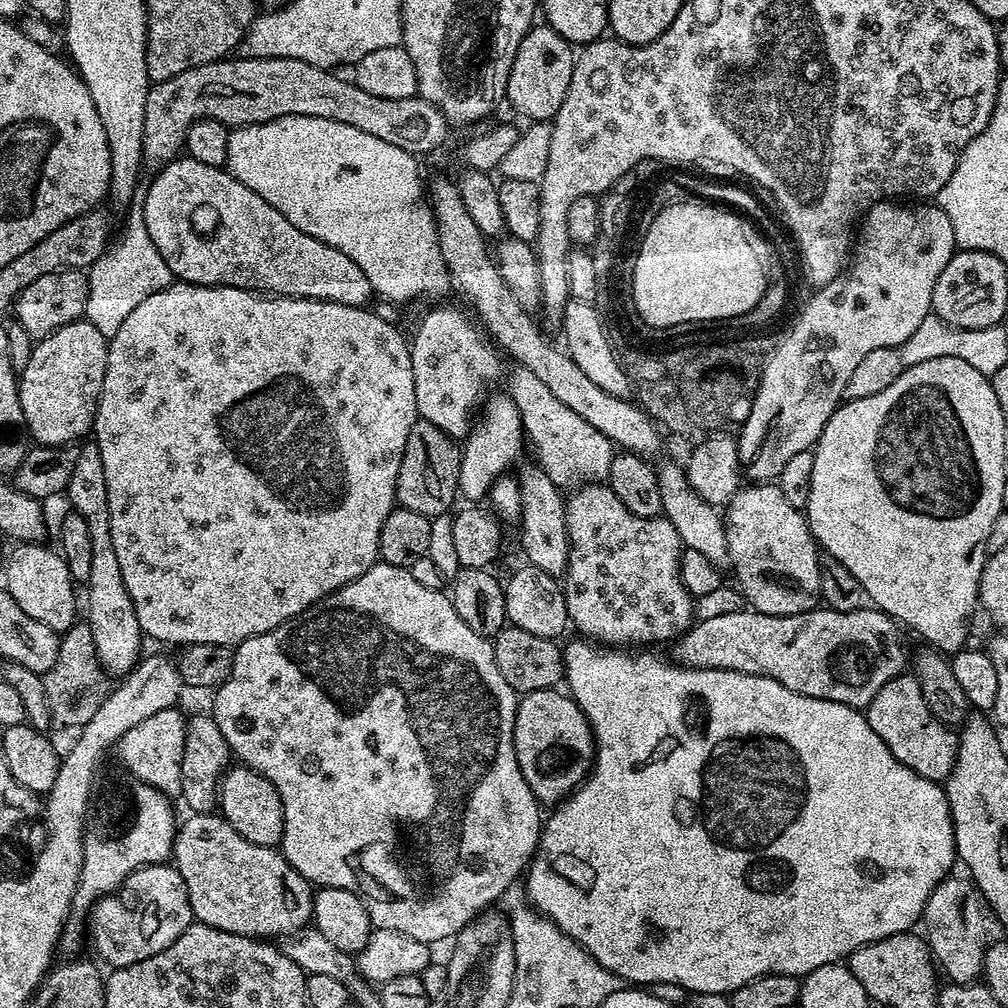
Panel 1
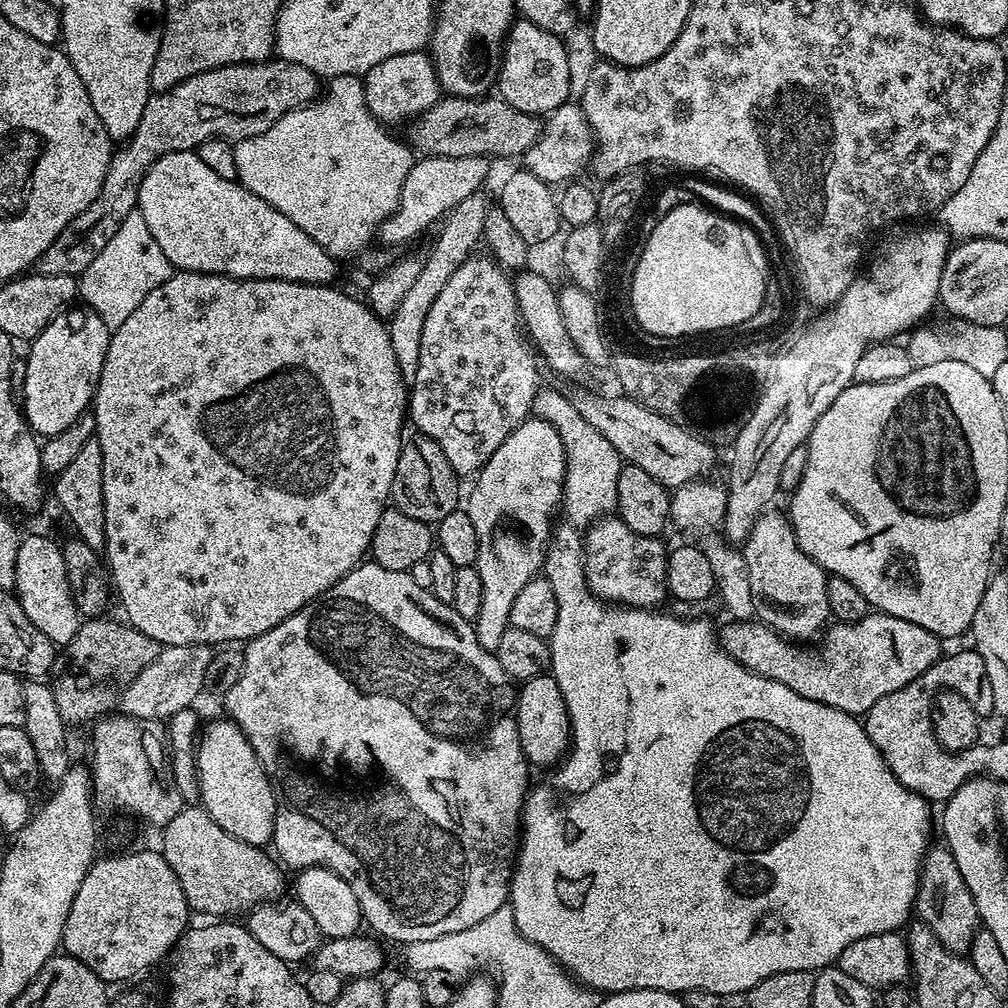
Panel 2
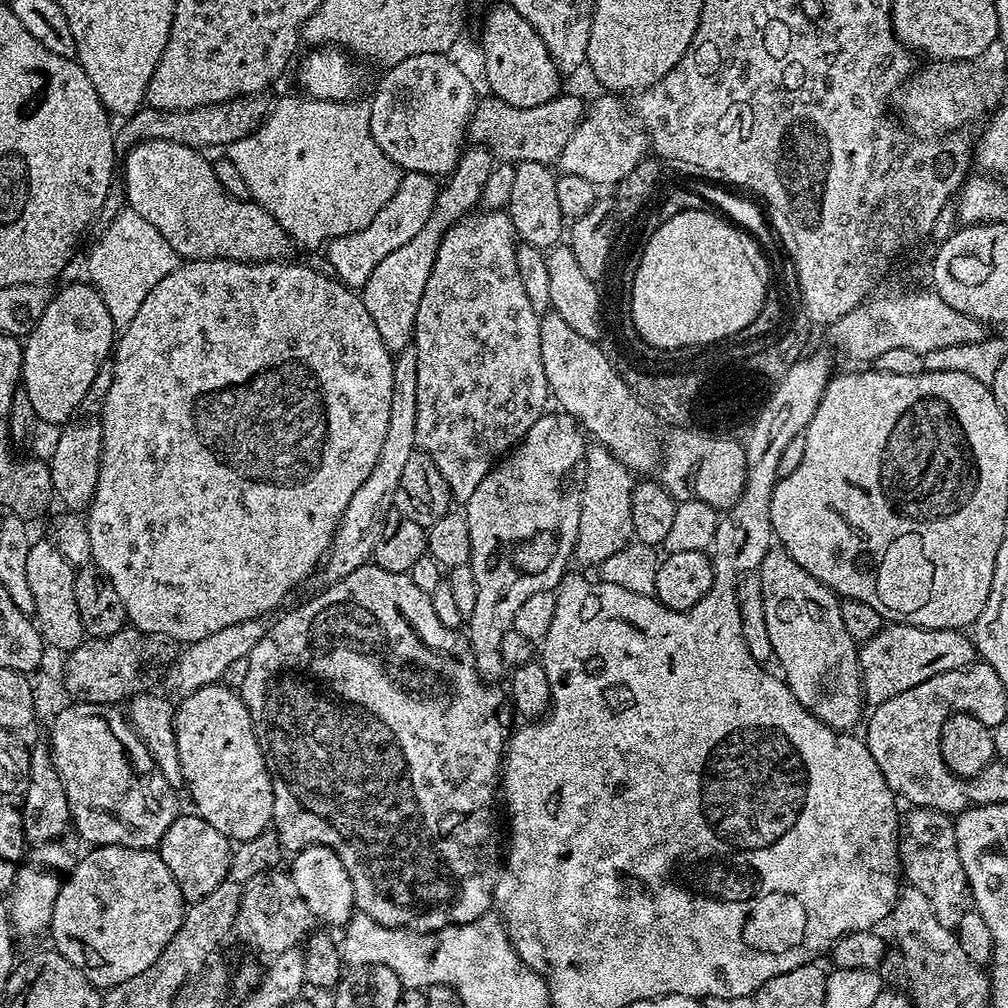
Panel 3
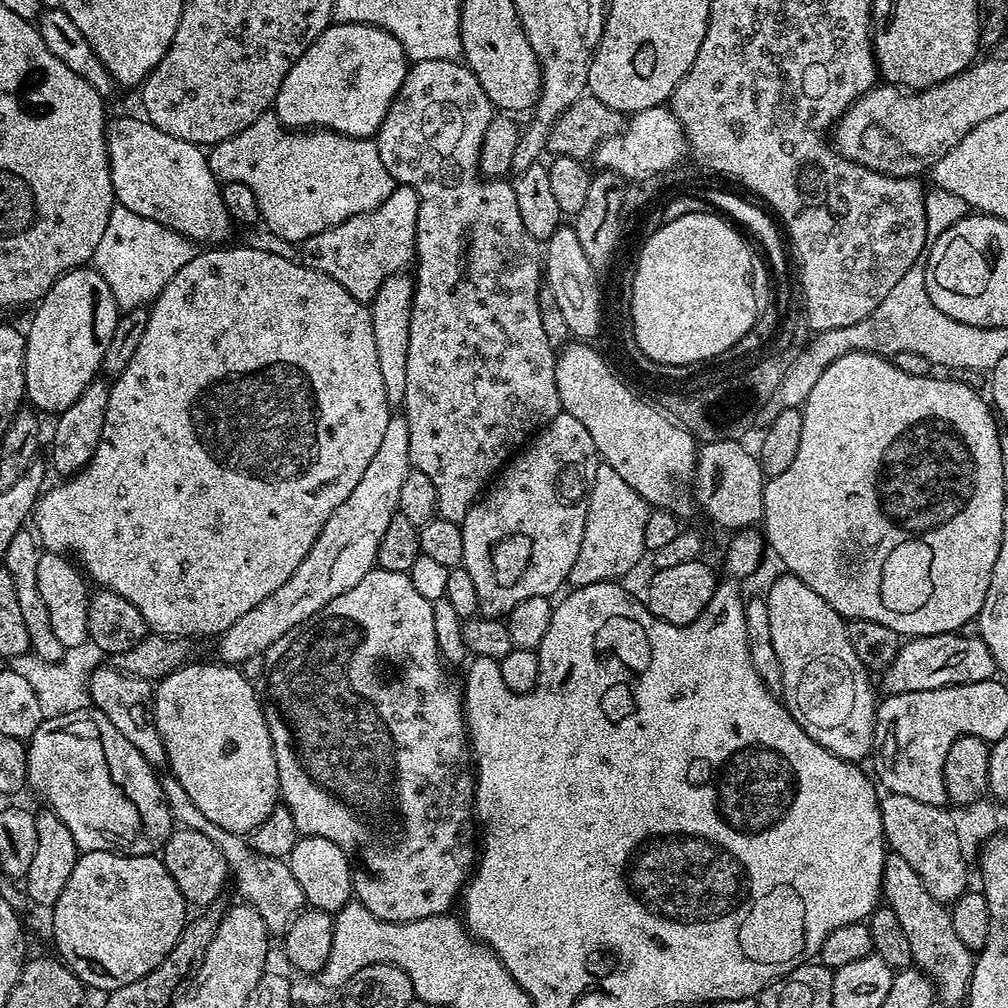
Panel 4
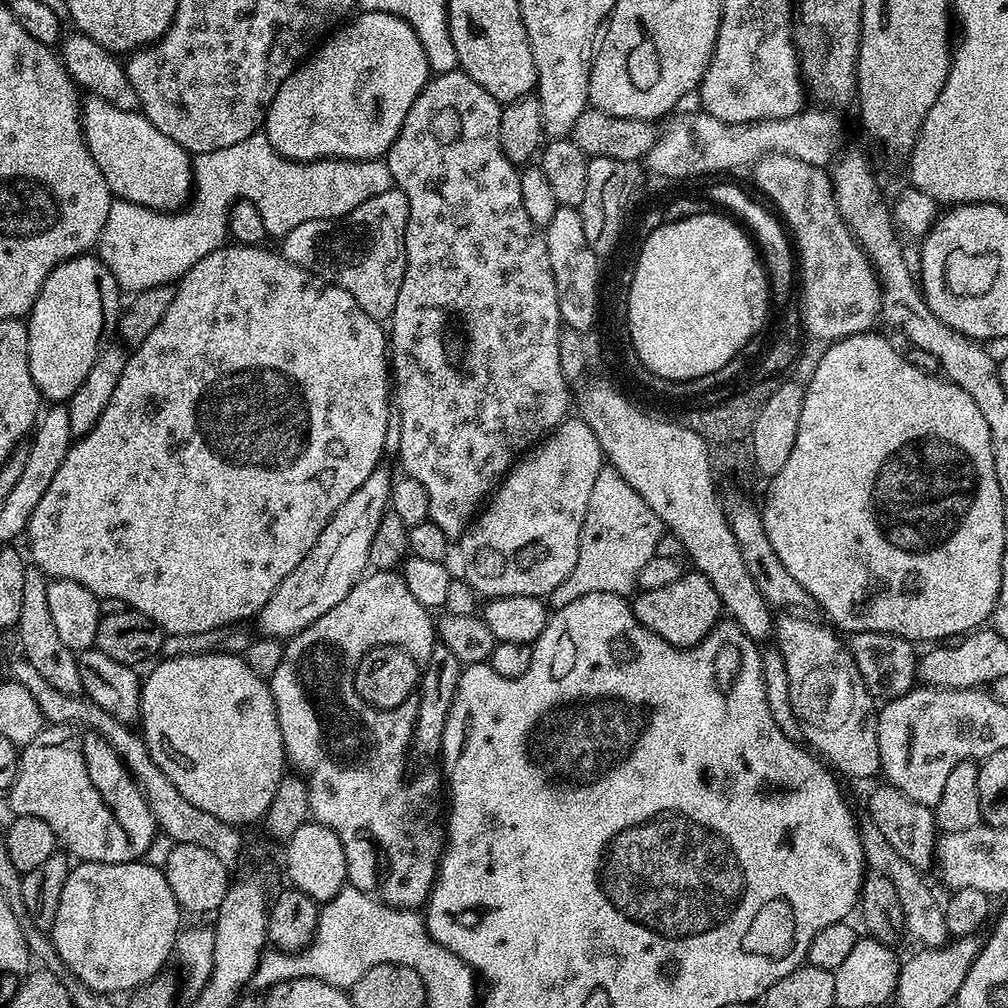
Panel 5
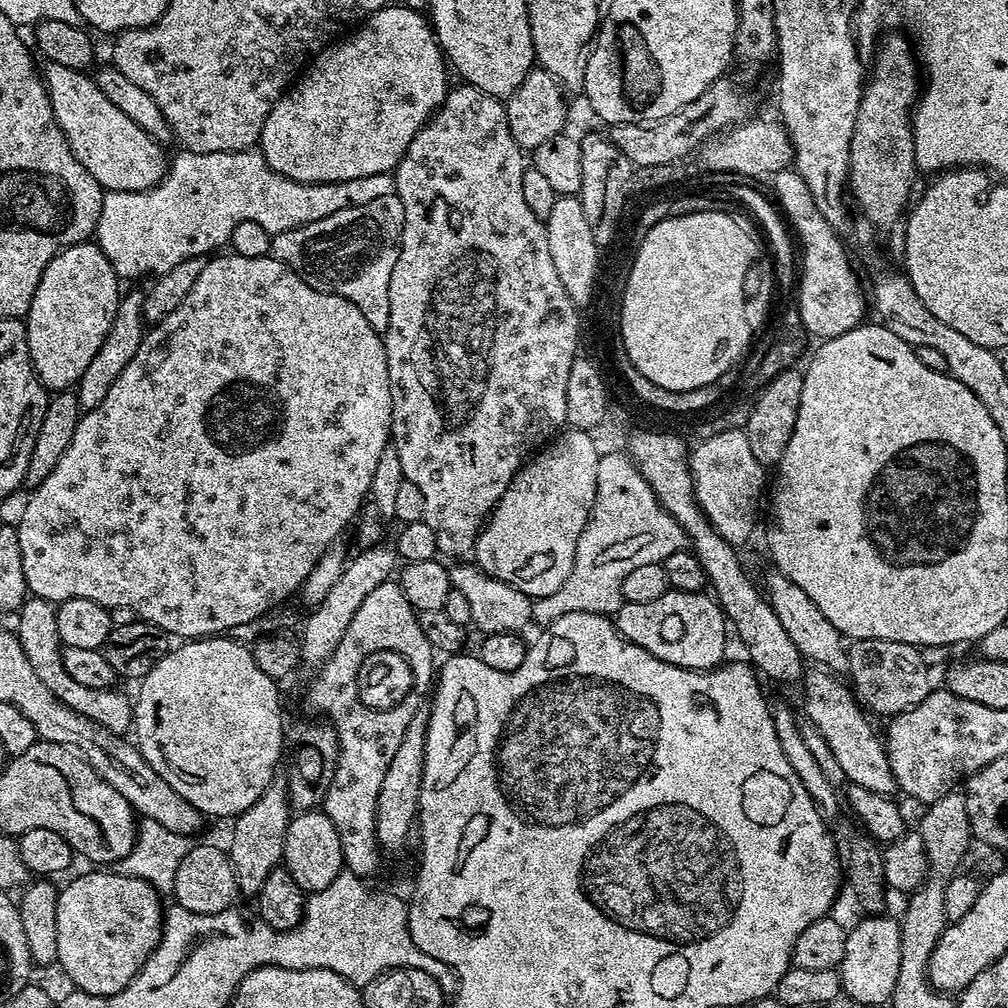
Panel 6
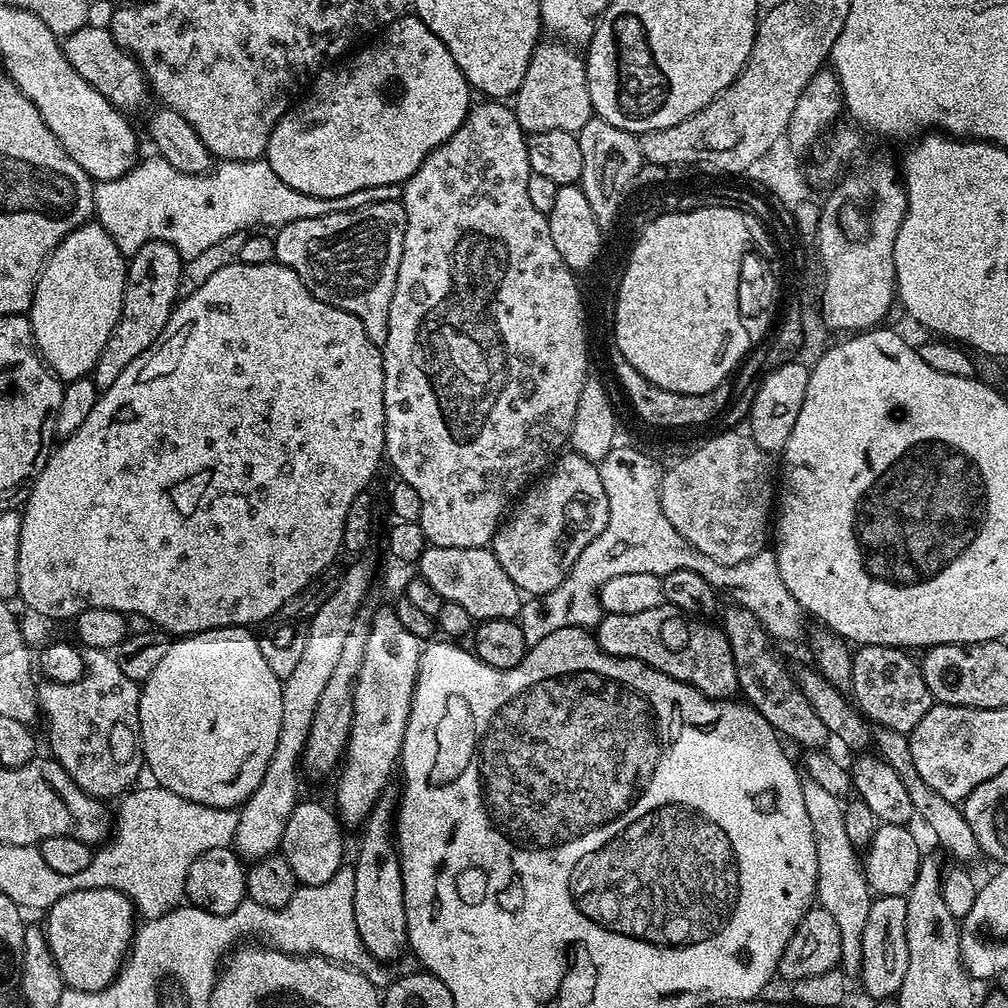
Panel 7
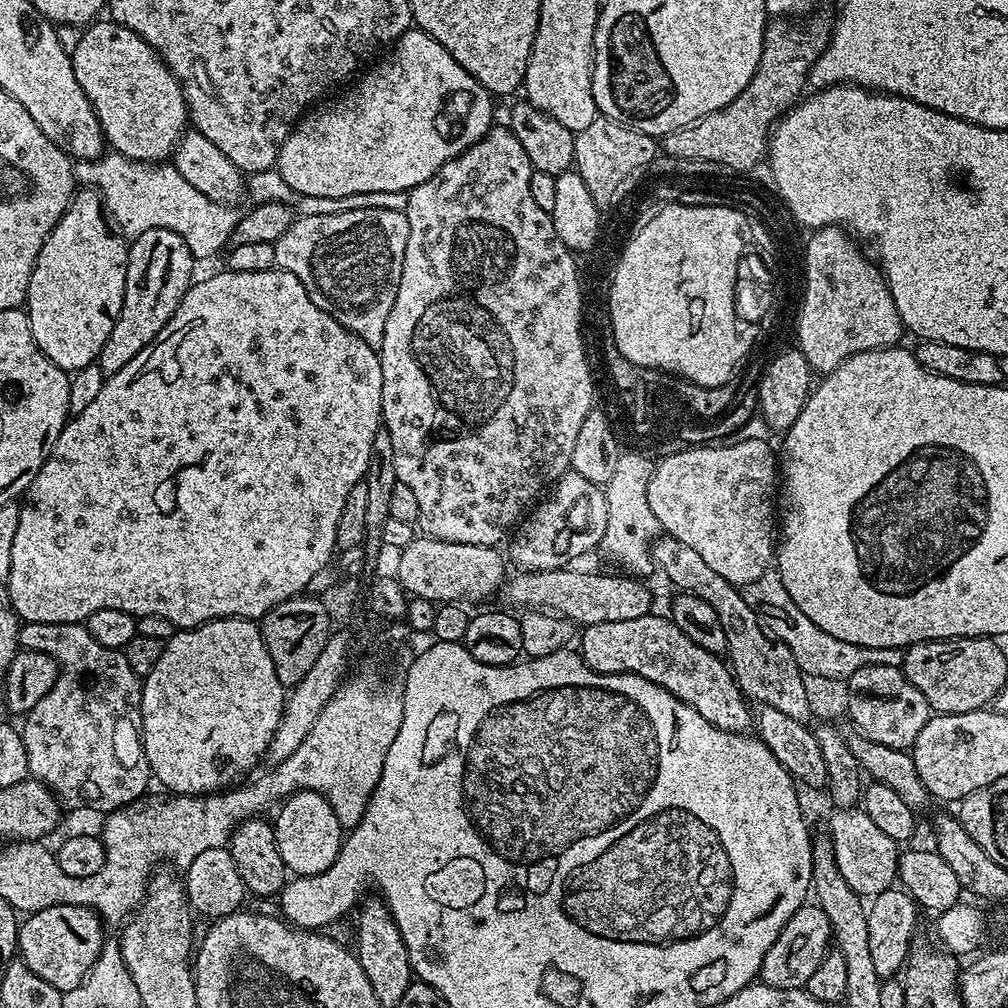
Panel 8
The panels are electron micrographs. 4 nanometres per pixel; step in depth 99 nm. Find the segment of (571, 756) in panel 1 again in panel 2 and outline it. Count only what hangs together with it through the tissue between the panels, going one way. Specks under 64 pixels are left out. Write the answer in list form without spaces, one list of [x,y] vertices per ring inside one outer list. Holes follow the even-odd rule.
[[[550,674],[530,678],[519,685],[516,694],[516,725],[518,738],[529,765],[544,768],[547,764],[556,766],[565,759],[572,738],[572,724],[568,721],[566,702],[558,682]]]

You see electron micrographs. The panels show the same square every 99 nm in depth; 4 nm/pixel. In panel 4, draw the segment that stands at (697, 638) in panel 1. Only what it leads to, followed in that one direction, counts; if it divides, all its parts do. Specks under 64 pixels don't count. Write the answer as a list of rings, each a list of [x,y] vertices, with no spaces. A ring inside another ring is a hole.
[[[947,632],[933,636],[917,636],[901,643],[894,662],[882,674],[885,688],[883,691],[888,694],[906,694],[918,690],[938,690],[951,684],[969,684],[993,679],[997,675],[998,669],[994,662],[994,654],[990,654],[990,646],[986,646],[986,642],[981,640],[979,635],[964,635],[968,634]]]

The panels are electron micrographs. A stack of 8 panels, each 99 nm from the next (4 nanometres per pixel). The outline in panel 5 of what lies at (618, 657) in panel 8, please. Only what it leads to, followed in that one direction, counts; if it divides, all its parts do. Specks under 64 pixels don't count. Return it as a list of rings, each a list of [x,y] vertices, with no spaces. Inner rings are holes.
[[[695,570],[685,571],[675,582],[669,582],[658,590],[637,591],[635,596],[636,600],[633,599],[631,605],[638,622],[676,648],[692,648],[702,642],[722,616],[720,599],[718,594],[714,594],[714,586],[710,586],[704,575]]]

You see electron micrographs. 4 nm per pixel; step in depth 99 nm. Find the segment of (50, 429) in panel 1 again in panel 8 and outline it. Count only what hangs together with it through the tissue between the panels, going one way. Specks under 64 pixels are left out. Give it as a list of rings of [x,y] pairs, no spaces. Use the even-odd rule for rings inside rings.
[[[84,186],[73,195],[72,203],[62,214],[38,254],[26,301],[30,330],[46,358],[69,374],[87,364],[97,363],[102,346],[106,346],[106,338],[110,338],[110,330],[114,330],[116,319],[122,310],[128,265],[129,245],[123,242],[125,243],[106,219],[100,193],[95,188]]]

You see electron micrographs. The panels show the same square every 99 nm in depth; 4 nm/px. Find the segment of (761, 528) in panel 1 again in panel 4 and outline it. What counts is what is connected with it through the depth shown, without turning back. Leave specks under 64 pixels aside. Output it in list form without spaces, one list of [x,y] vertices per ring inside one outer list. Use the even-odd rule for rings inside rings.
[[[783,574],[768,588],[770,635],[782,665],[782,703],[789,714],[830,754],[849,762],[863,761],[876,739],[878,696],[872,693],[870,673],[854,654],[843,616],[839,616],[806,582]]]

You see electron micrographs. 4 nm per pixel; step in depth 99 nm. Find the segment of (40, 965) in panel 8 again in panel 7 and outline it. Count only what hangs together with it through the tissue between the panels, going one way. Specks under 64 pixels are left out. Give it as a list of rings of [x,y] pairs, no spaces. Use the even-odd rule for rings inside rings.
[[[109,888],[74,890],[74,894],[58,898],[46,916],[48,945],[68,988],[97,992],[116,981],[132,945],[138,917],[126,894]]]

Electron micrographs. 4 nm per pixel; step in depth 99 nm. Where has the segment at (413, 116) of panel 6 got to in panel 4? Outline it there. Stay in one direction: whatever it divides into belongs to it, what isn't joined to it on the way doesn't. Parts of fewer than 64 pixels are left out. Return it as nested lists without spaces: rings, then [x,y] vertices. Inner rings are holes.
[[[329,24],[282,78],[274,111],[285,128],[375,137],[410,67],[402,42],[369,24]]]

